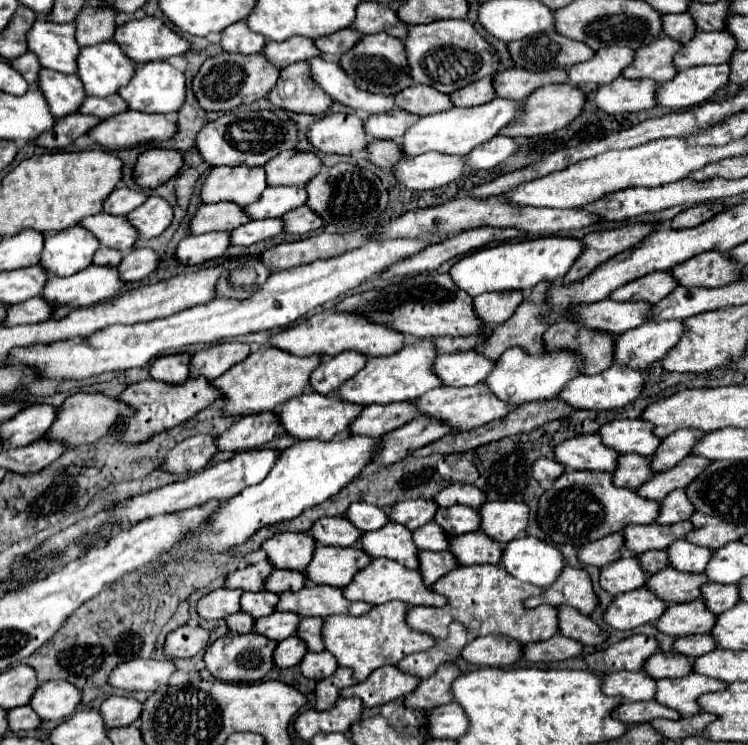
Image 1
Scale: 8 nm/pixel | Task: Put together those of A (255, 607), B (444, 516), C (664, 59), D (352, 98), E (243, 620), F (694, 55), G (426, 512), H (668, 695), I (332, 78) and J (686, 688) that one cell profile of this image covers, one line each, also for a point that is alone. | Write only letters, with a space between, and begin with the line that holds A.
A
B
C
D I
E
F
G
H J

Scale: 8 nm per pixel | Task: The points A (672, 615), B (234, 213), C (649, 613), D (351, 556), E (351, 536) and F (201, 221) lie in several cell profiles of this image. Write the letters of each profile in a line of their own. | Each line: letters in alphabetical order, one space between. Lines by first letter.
A
B F
C
D
E

